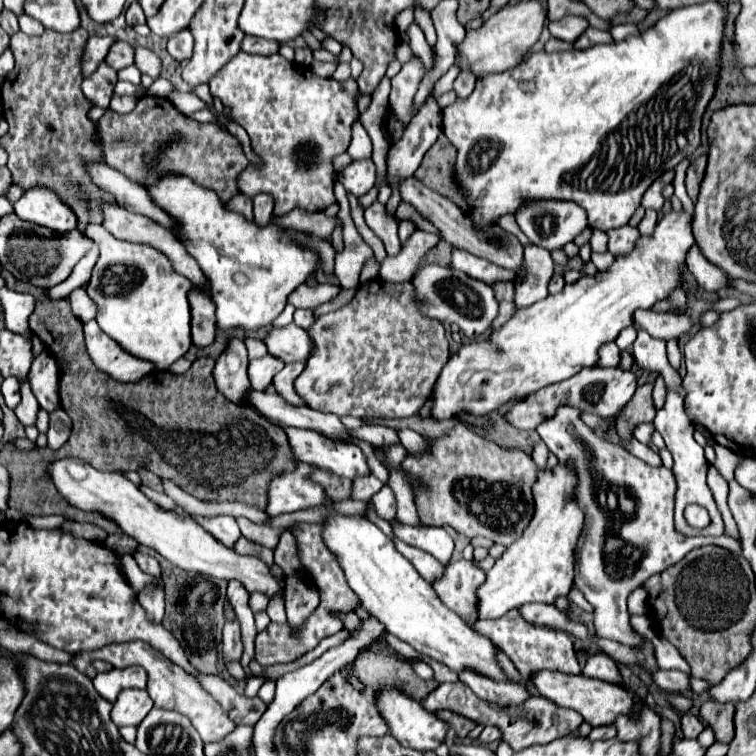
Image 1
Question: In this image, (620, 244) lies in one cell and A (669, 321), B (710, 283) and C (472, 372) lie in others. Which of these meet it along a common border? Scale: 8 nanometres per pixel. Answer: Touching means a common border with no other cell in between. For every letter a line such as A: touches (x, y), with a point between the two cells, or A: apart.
A: apart
B: apart
C: touches (630, 250)

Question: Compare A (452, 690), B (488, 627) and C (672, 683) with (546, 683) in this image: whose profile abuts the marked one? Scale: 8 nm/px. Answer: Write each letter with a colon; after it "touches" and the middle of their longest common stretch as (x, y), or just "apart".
A: touches (556, 704)
B: touches (554, 670)
C: apart

